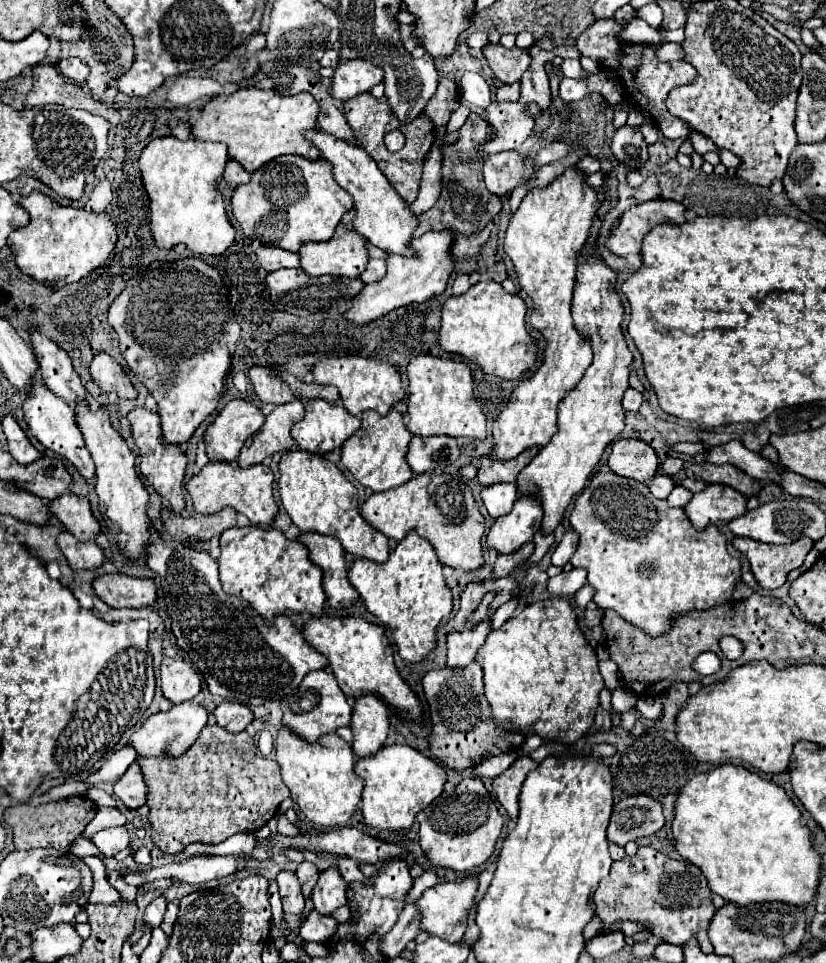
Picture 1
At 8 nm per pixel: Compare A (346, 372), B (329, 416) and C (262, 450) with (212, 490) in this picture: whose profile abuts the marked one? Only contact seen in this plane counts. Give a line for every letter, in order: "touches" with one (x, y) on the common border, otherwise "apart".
A: apart
B: apart
C: touches (248, 466)

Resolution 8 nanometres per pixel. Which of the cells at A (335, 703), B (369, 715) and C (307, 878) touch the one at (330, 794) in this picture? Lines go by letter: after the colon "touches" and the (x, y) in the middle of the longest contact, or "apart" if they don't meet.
A: touches (302, 738)
B: touches (352, 751)
C: apart

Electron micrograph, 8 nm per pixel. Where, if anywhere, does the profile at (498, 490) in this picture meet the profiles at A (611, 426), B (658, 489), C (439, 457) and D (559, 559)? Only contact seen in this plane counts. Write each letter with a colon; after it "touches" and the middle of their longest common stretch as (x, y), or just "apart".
A: touches (505, 482)
B: apart
C: apart
D: apart

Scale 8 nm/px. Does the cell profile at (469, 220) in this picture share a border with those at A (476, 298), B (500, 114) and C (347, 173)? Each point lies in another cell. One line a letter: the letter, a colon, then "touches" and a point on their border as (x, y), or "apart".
A: apart
B: touches (482, 145)
C: touches (415, 227)

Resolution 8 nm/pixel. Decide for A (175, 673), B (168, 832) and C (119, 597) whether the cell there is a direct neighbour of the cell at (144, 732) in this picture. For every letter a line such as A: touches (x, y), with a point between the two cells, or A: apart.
A: touches (184, 700)
B: touches (175, 755)
C: apart

